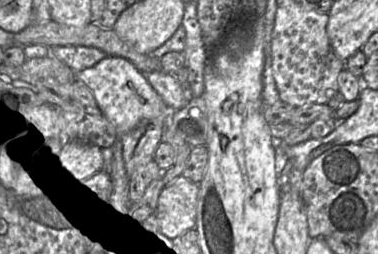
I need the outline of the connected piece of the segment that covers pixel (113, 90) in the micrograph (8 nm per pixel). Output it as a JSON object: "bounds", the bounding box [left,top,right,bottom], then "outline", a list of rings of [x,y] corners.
{"bounds":[76,56,169,141],"outline":[[[107,56],[94,66],[77,72],[76,80],[81,81],[90,89],[99,109],[115,128],[118,135],[118,141],[120,135],[130,131],[143,120],[159,116],[169,116],[169,108],[148,82],[146,75],[124,58],[118,56]]]}

